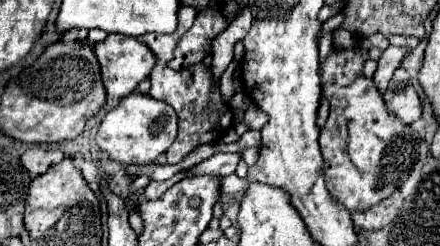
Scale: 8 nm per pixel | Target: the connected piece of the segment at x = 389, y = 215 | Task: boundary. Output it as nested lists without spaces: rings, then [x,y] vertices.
[[[396,190],[390,198],[382,200],[380,204],[364,210],[364,212],[352,212],[352,222],[356,230],[380,230],[382,226],[390,224],[396,216],[396,212],[402,206],[402,196]]]

